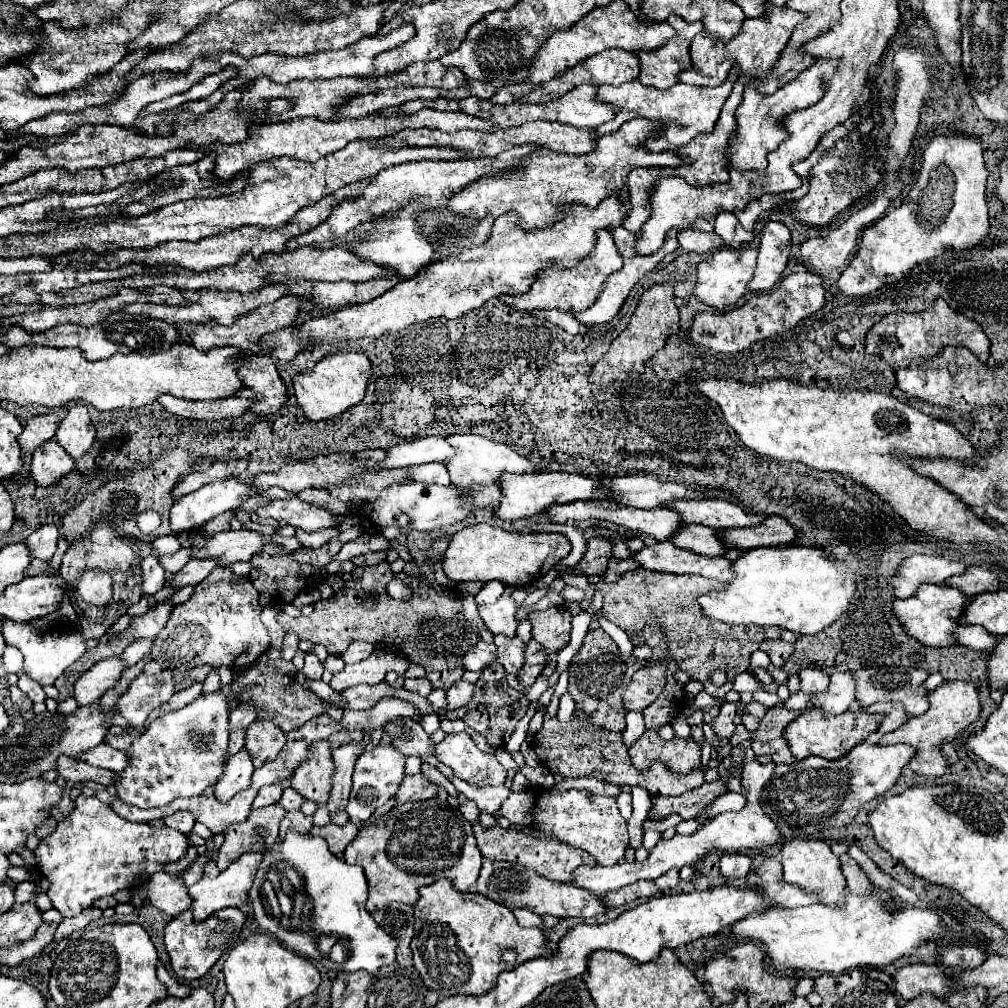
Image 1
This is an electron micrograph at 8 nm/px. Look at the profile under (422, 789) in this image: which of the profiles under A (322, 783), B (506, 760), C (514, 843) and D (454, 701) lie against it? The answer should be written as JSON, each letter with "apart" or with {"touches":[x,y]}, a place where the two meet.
{"A":"apart","B":"apart","C":"apart","D":"apart"}

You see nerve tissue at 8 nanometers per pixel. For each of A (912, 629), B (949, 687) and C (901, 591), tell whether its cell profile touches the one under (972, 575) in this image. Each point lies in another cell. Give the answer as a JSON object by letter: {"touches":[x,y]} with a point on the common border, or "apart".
{"A":{"touches":[958,589]},"B":"apart","C":{"touches":[956,574]}}

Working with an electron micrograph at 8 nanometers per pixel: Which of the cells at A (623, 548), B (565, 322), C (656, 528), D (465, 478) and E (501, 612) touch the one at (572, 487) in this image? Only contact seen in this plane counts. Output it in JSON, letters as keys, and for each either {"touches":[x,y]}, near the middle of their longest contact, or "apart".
{"A":"apart","B":"apart","C":{"touches":[575,500]},"D":{"touches":[514,472]},"E":"apart"}

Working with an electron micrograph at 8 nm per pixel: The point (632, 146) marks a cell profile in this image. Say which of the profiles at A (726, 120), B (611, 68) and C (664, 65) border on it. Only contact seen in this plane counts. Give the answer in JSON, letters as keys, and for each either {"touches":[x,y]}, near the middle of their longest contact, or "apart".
{"A":{"touches":[683,156]},"B":"apart","C":"apart"}

